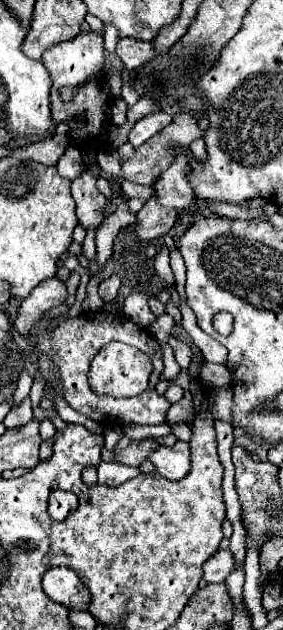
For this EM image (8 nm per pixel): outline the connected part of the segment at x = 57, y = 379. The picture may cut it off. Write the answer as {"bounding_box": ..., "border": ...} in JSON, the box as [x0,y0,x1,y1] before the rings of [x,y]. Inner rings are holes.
{"bounding_box":[36,310,170,426],"border":[[[106,310],[82,312],[82,316],[74,316],[74,318],[68,318],[68,320],[64,318],[56,324],[56,328],[46,330],[44,336],[40,336],[36,340],[38,352],[40,352],[40,372],[42,372],[42,376],[46,378],[48,384],[64,390],[66,402],[76,412],[80,412],[80,414],[84,414],[84,416],[88,416],[96,422],[104,422],[108,426],[112,426],[112,424],[164,424],[170,402],[164,396],[158,396],[156,390],[148,392],[148,394],[132,396],[132,398],[96,396],[96,392],[92,392],[92,388],[88,384],[88,364],[92,362],[92,356],[100,348],[104,348],[104,344],[110,344],[114,340],[132,344],[132,346],[140,348],[142,352],[150,354],[153,371],[149,378],[149,387],[156,387],[158,380],[160,380],[160,374],[164,370],[162,348],[152,338],[152,334],[148,330],[134,324],[122,312],[106,312]],[[54,368],[56,368],[56,372],[54,372]]]}

